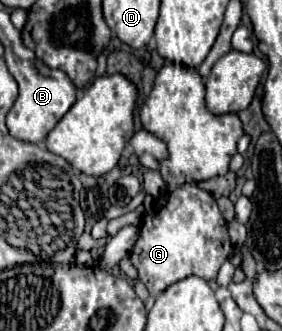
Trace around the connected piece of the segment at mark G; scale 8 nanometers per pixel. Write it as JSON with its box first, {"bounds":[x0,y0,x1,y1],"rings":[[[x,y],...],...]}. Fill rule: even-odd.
{"bounds":[130,183,232,297],"rings":[[[184,183],[158,197],[152,211],[144,215],[138,241],[130,253],[130,261],[138,271],[138,279],[152,297],[158,297],[172,283],[196,275],[216,279],[220,265],[230,259],[232,243],[216,199],[196,183]]]}

